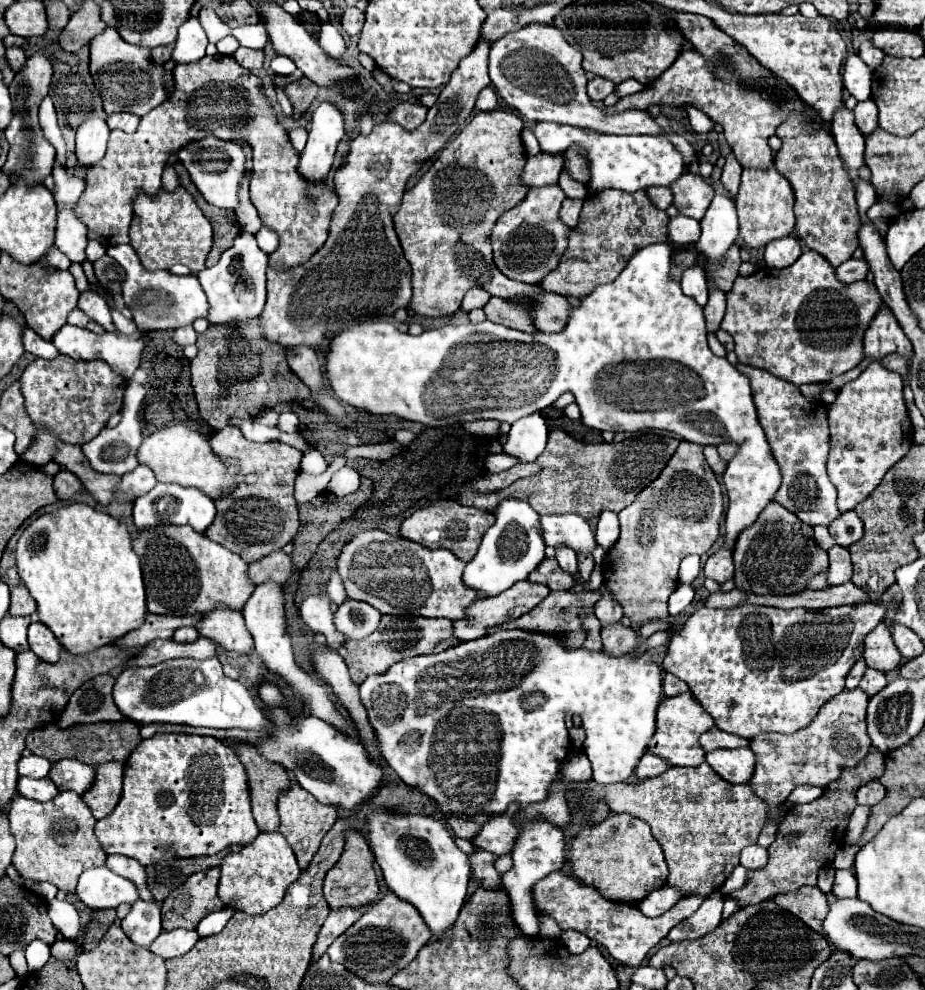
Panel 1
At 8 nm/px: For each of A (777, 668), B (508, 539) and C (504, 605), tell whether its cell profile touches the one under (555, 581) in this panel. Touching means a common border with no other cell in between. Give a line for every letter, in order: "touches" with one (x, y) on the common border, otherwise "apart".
A: apart
B: touches (534, 568)
C: touches (539, 583)

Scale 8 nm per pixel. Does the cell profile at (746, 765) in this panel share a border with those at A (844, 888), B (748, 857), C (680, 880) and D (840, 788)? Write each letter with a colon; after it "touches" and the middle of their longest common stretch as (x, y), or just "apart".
A: apart
B: apart
C: touches (722, 777)
D: apart

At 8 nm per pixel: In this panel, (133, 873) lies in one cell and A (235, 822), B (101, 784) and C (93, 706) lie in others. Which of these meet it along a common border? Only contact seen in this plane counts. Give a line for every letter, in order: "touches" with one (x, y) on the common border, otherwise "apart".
A: touches (130, 858)
B: apart
C: apart

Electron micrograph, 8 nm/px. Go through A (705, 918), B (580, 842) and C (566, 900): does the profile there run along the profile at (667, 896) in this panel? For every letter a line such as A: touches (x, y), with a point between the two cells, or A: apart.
A: apart
B: touches (651, 892)
C: touches (659, 914)

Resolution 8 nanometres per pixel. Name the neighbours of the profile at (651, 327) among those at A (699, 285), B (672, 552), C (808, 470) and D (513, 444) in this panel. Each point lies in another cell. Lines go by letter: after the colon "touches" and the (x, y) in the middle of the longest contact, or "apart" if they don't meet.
A: touches (689, 296)
B: touches (692, 442)
C: touches (762, 428)
D: touches (525, 416)

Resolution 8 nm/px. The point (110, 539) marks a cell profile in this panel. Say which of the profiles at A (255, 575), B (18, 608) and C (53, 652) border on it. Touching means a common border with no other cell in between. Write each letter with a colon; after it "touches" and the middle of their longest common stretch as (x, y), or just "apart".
A: apart
B: touches (32, 597)
C: touches (50, 630)

